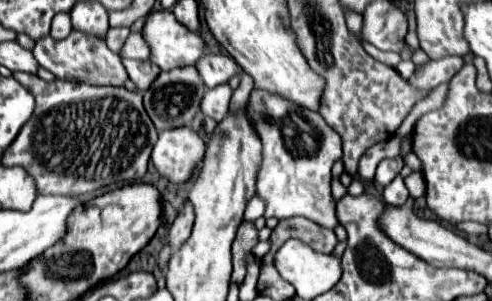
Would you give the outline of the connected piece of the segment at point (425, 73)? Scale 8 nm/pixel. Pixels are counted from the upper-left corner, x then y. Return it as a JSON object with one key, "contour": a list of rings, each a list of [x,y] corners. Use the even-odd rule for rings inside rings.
{"contour":[[[443,57],[443,59],[431,59],[423,65],[419,65],[413,73],[413,77],[409,79],[413,85],[417,85],[419,89],[435,89],[441,83],[451,81],[451,77],[463,67],[463,59],[461,57]]]}

